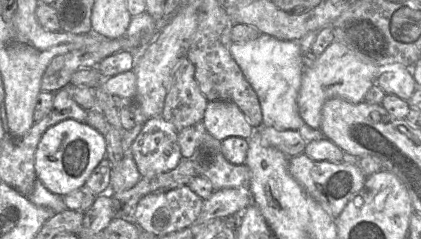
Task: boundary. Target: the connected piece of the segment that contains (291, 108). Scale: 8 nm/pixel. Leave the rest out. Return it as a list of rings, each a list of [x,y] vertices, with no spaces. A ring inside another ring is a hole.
[[[261,33],[254,40],[232,43],[230,53],[257,94],[263,125],[280,131],[298,131],[307,142],[325,138],[320,129],[308,126],[298,112],[297,98],[305,70],[298,41],[281,40]]]

